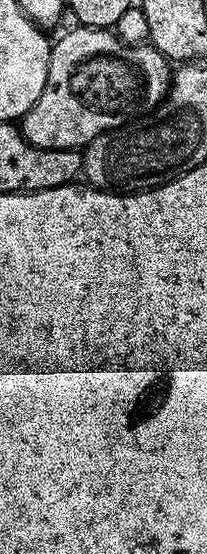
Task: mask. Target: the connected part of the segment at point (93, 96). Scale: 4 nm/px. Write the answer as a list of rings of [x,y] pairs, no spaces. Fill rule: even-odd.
[[[75,27],[51,45],[46,86],[18,124],[26,142],[39,148],[83,149],[98,134],[129,123],[132,112],[159,108],[172,82],[173,65],[151,43],[123,44],[107,28]]]

